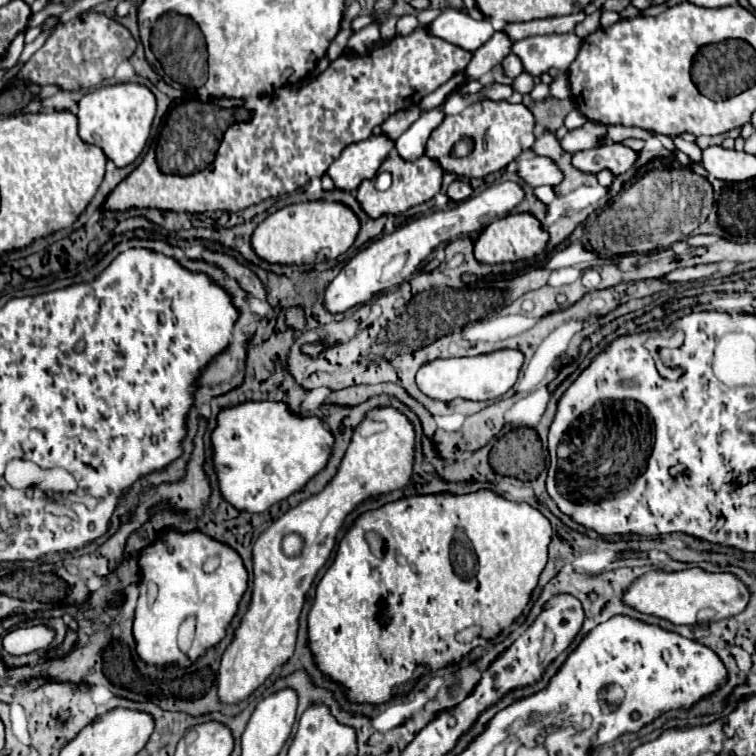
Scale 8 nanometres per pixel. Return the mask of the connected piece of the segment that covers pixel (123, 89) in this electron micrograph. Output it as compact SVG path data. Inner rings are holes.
M137 82L101 86L87 92L79 100L79 136L87 144L99 146L107 158L111 158L119 168L131 164L145 148L151 124L155 116L155 96L153 92Z

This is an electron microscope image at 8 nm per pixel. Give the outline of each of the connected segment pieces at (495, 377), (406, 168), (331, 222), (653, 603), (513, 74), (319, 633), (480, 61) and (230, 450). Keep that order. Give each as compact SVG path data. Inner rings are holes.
M503 348L489 354L465 356L465 358L437 358L419 368L417 384L423 394L443 402L449 402L455 398L491 400L491 398L503 396L515 384L521 364L523 364L523 354L513 348Z
M395 150L387 156L387 160L381 164L379 170L391 172L393 174L393 184L389 190L379 192L375 188L375 182L361 182L359 190L357 190L357 200L361 204L361 208L369 214L369 218L379 218L383 214L399 214L405 212L417 204L423 204L427 200L431 200L439 190L441 190L441 182L443 182L443 170L441 164L429 156L421 156L415 162L413 160L403 160Z
M313 200L285 206L269 214L253 232L251 244L259 258L277 264L309 264L317 262L321 252L331 252L331 258L343 254L357 238L361 224L355 212L341 204L329 200Z
M689 568L681 572L651 570L637 578L625 592L623 602L643 614L667 618L673 624L703 624L729 616L737 616L749 604L751 590L733 572L707 572L703 568Z
M509 54L509 56L501 62L501 66L503 66L505 76L509 76L511 80L515 80L519 74L525 72L525 68L521 66L521 58L517 58L517 54Z
M481 488L477 492L469 492L469 494L451 494L451 492L441 492L441 494L419 494L419 496L407 496L407 498L399 498L395 502L383 504L381 508L375 510L367 510L363 512L353 526L345 532L345 536L339 542L337 554L333 564L329 566L329 570L325 572L325 576L321 578L317 592L315 592L315 602L311 606L309 612L309 646L315 654L317 666L321 672L325 672L327 676L331 676L333 680L341 682L343 686L347 686L347 696L351 702L385 702L395 694L407 694L413 684L427 672L437 670L437 668L445 668L453 662L459 662L463 658L463 654L467 654L477 642L469 642L469 644L459 644L455 640L455 636L469 628L469 626L481 626L483 628L483 636L485 638L493 638L497 636L503 628L507 628L527 606L533 588L537 586L539 574L547 564L547 546L551 542L553 536L553 528L551 522L533 506L529 506L527 502L509 502L503 496L495 494L489 488ZM367 532L375 532L383 546L381 550L371 550L365 534Z
M501 22L499 26L497 26L497 30L495 30L495 34L491 36L491 40L487 40L481 48L477 48L475 52L473 52L473 58L471 58L471 62L469 62L469 66L467 66L467 82L469 80L477 80L477 78L481 78L483 74L487 74L493 66L497 66L509 52L511 52L511 46L513 46L513 40L505 34L505 30L503 30L503 24L505 22Z
M245 402L221 410L211 440L221 494L237 510L247 512L265 512L299 492L327 466L335 442L321 418L291 412L285 402Z

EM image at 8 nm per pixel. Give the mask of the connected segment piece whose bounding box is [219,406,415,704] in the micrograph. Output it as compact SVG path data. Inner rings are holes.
M383 406L383 408L373 408L365 420L355 428L355 434L351 438L351 444L343 456L343 462L339 466L339 472L335 478L315 496L307 498L287 514L283 514L277 522L273 522L255 542L253 546L253 596L251 604L241 618L239 628L233 632L233 640L223 652L221 658L221 668L219 668L219 698L221 702L239 702L247 698L259 684L265 682L265 678L283 662L289 660L289 656L295 650L295 638L297 638L297 628L299 628L299 614L305 604L305 594L311 588L317 572L327 564L331 550L335 546L335 536L345 520L345 514L349 514L357 504L361 504L369 496L385 494L395 488L403 488L413 472L413 462L415 462L415 428L411 420L397 408L393 406ZM297 532L303 536L305 546L303 552L297 558L289 558L281 552L281 538L285 534Z

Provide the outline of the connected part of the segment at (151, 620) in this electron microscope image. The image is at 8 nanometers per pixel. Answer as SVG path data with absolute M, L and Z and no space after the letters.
M203 532L161 534L153 546L141 552L141 570L143 580L137 586L139 602L133 636L139 656L147 664L157 666L183 660L183 652L177 646L177 628L187 616L197 616L197 634L187 656L195 660L207 648L215 646L225 636L239 600L247 590L247 570L239 554Z

